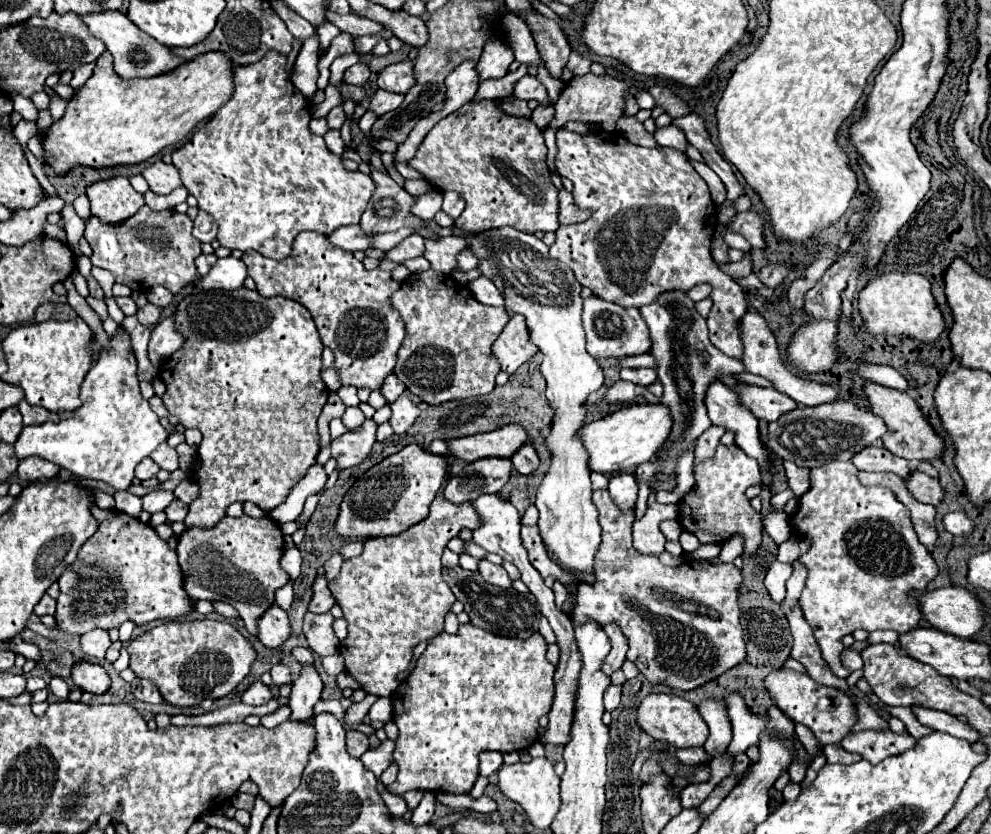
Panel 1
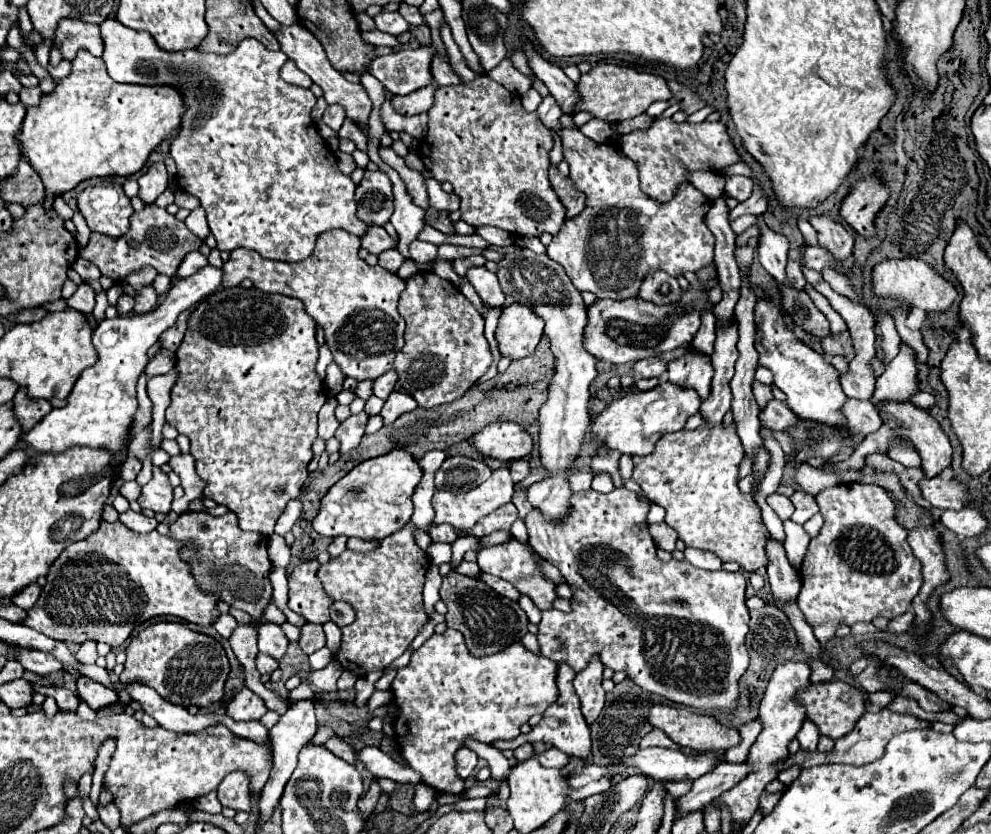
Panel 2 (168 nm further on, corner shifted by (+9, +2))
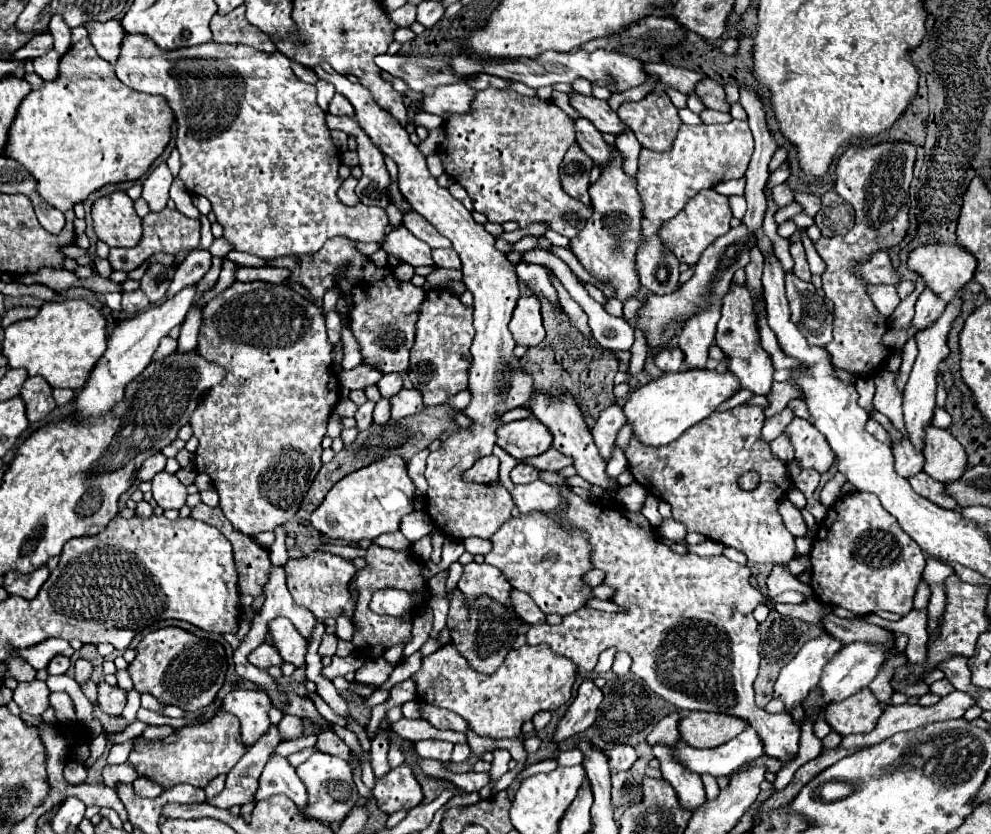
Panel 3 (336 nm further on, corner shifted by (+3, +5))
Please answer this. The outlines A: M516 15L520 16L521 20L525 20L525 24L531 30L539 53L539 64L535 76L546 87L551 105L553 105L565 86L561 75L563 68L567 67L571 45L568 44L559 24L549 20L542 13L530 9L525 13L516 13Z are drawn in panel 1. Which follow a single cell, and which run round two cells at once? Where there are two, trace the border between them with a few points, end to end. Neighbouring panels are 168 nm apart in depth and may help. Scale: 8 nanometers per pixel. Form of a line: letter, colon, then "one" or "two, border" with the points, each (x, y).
A: two, border (539, 57), (545, 63), (547, 71), (560, 79)

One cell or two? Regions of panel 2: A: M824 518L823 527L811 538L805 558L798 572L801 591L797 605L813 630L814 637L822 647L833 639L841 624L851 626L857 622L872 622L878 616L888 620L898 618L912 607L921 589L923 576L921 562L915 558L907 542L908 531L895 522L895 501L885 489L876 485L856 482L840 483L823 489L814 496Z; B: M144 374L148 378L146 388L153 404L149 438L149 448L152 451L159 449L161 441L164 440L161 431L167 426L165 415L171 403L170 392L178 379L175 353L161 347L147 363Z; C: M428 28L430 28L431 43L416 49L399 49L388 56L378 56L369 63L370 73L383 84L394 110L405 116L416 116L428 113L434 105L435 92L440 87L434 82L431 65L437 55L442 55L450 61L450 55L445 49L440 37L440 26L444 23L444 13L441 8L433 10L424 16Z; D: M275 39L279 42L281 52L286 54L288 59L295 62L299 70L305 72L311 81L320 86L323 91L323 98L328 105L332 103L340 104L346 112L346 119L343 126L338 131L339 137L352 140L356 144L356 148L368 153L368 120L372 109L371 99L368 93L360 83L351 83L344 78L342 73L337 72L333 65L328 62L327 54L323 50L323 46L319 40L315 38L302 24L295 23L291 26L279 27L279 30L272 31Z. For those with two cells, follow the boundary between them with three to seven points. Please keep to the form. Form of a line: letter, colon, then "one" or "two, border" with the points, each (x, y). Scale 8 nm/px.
A: one
B: two, border (175, 367), (171, 367), (165, 373), (148, 378)
C: two, border (433, 80), (431, 83), (405, 95), (392, 94), (389, 96)
D: two, border (346, 119), (351, 119), (366, 134)

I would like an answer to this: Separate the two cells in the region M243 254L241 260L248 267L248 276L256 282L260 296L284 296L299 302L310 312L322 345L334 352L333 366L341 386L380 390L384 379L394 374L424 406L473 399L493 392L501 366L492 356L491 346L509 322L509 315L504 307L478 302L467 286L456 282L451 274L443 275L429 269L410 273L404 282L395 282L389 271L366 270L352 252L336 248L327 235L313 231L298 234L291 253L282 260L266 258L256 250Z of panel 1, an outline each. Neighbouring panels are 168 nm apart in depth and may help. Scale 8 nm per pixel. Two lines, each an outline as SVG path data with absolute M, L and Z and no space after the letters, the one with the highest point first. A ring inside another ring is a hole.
M313 231L298 234L293 242L291 253L282 260L266 258L256 250L247 250L243 254L241 260L245 267L248 267L248 276L256 282L256 291L260 296L266 298L284 296L299 302L310 312L322 345L334 352L333 366L341 386L366 388L371 391L380 390L384 379L389 374L393 374L398 349L406 334L404 321L389 301L391 294L400 288L401 282L392 280L389 271L382 271L379 268L366 270L362 262L354 258L352 252L336 248L330 244L327 235Z
M432 269L410 273L389 299L406 327L393 374L406 385L411 394L420 398L424 406L488 395L493 392L495 378L501 372L500 363L492 356L491 346L510 320L506 309L478 302L466 285L462 286L450 275L439 274Z

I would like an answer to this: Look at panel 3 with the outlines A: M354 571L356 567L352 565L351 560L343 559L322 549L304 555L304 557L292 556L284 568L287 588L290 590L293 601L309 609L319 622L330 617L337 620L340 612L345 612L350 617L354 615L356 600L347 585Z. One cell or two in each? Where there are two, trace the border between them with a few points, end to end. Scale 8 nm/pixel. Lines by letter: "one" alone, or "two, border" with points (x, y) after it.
A: one

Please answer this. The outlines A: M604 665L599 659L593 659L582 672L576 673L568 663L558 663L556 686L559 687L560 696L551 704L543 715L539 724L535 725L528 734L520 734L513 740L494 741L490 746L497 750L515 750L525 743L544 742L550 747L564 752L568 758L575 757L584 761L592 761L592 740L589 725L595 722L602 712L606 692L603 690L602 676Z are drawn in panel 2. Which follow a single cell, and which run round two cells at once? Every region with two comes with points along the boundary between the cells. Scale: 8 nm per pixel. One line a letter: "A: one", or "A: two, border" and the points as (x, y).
A: two, border (576, 673), (571, 682), (578, 698), (580, 713), (588, 725)

